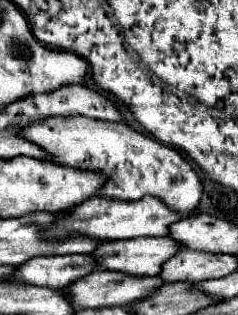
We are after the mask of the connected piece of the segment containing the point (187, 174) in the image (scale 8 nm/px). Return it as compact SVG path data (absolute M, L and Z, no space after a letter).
M61 117L33 121L21 135L53 153L53 161L61 165L107 173L109 181L99 191L99 195L103 197L131 201L153 195L181 213L193 211L203 197L203 183L197 171L175 147L159 143L157 139L135 131L129 125L85 117Z

